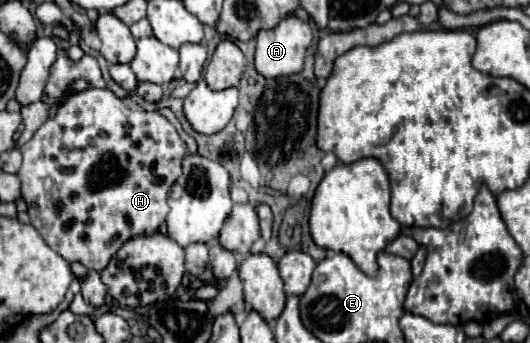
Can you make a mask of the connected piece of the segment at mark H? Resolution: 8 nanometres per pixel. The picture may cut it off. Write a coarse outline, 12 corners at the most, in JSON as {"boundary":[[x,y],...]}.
{"boundary":[[94,87],[20,151],[30,223],[102,271],[158,231],[186,143]]}

